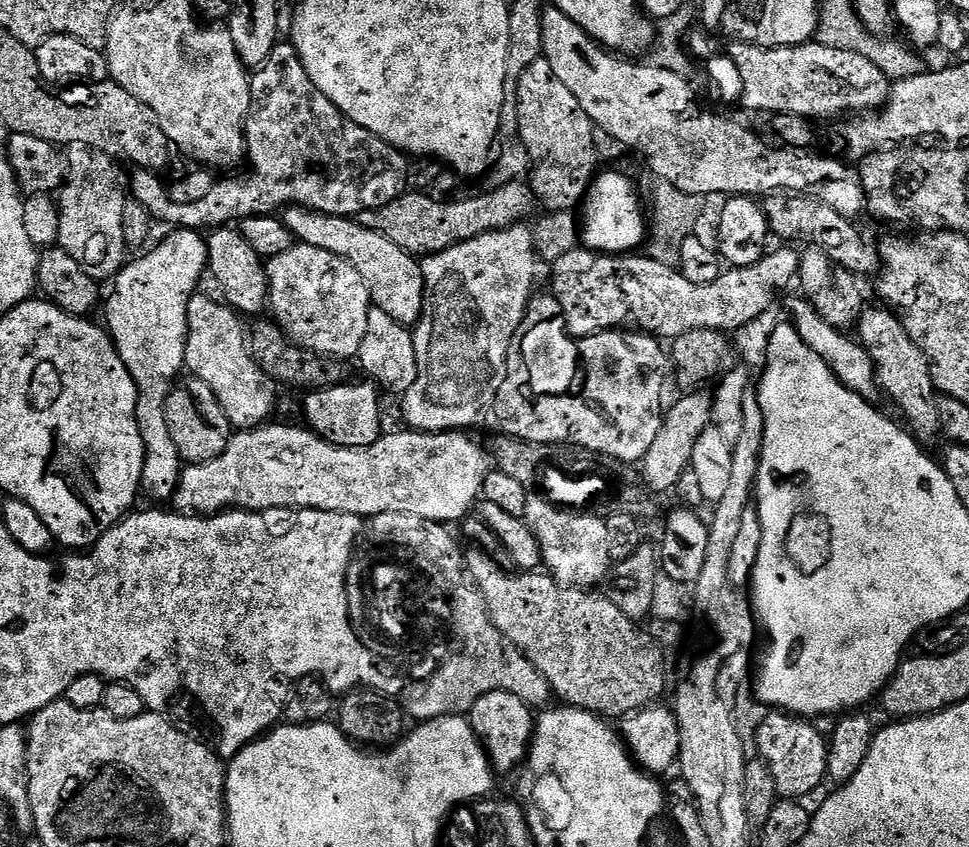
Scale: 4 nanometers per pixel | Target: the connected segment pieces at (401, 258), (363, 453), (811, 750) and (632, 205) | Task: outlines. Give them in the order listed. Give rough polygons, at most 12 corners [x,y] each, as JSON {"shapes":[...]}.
{"shapes":[[[293,206],[282,219],[299,243],[362,274],[373,305],[419,324],[417,257],[375,227]],[[240,430],[180,514],[313,508],[460,520],[490,456],[463,431],[339,448]],[[779,710],[756,748],[783,799],[799,801],[828,775],[829,741]],[[616,172],[593,179],[582,244],[632,254],[646,240],[636,188]]]}

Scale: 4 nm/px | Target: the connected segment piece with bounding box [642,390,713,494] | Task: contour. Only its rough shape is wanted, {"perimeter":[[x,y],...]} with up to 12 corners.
{"perimeter":[[684,394],[665,411],[642,461],[653,493],[689,471],[712,424],[713,397]]}

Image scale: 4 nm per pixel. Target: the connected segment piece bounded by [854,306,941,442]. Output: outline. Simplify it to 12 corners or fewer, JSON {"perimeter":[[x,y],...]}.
{"perimeter":[[887,307],[854,325],[879,391],[917,441],[939,437],[928,356]]}

